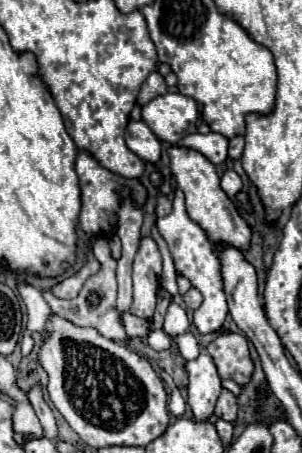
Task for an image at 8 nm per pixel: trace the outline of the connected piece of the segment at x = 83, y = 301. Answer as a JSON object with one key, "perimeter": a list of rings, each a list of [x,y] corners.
{"perimeter":[[[102,237],[94,243],[92,247],[94,257],[100,263],[100,271],[96,275],[90,275],[84,283],[84,287],[80,289],[80,293],[74,299],[56,299],[50,291],[44,291],[44,299],[48,301],[50,309],[60,315],[62,319],[68,319],[70,323],[76,323],[78,327],[92,327],[96,331],[100,331],[100,335],[114,339],[114,341],[126,341],[128,335],[120,323],[118,311],[116,311],[116,259],[112,259],[110,255],[110,247],[108,241]]]}

